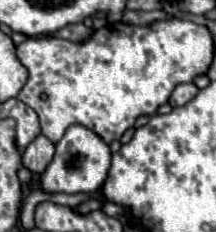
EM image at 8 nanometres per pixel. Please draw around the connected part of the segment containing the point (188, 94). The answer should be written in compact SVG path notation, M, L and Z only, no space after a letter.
M184 83L184 85L178 85L172 95L170 95L170 105L172 107L182 107L186 105L188 101L192 101L194 97L198 95L198 87L194 83Z

